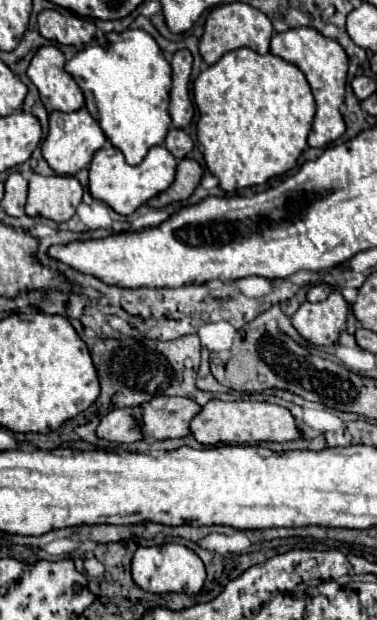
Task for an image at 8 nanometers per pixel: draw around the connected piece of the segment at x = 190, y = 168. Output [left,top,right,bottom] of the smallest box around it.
[146,158,202,208]

